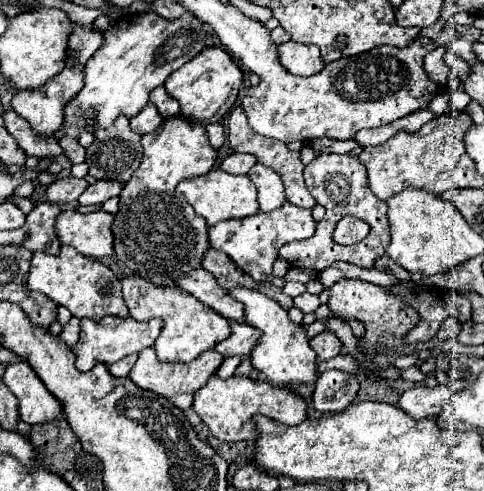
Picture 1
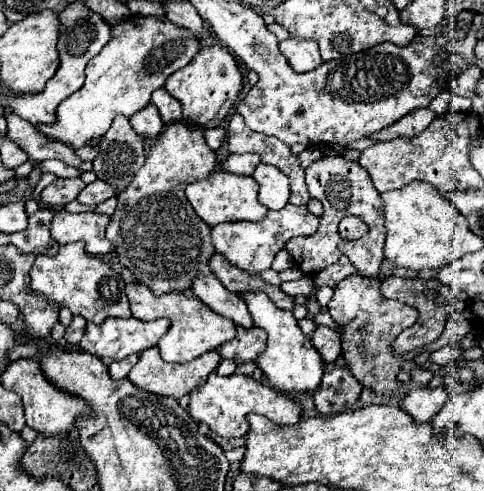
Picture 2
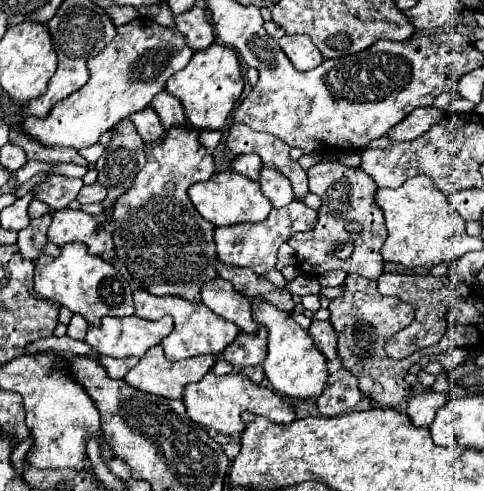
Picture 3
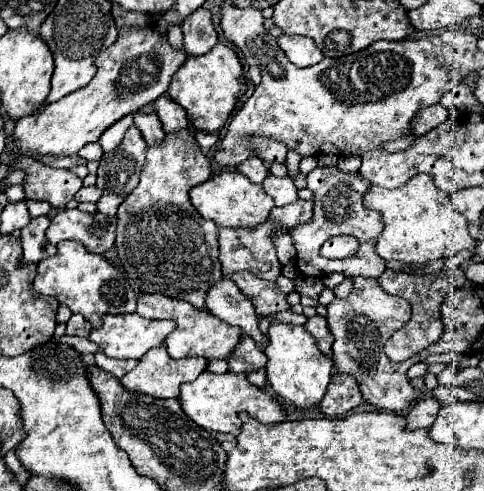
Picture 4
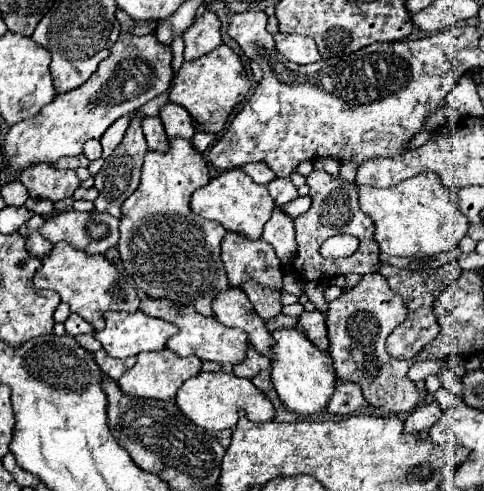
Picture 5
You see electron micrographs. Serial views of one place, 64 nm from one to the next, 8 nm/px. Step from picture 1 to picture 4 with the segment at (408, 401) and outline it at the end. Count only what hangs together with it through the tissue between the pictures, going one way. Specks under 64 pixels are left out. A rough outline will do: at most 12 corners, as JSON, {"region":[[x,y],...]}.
{"region":[[424,398],[406,414],[408,428],[430,428],[440,402]]}

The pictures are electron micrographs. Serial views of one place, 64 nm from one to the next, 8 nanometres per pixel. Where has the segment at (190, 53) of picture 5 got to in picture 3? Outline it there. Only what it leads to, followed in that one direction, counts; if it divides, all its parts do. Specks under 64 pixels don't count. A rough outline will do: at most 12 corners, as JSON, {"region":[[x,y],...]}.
{"region":[[192,6],[174,24],[194,50],[214,42],[204,8]]}

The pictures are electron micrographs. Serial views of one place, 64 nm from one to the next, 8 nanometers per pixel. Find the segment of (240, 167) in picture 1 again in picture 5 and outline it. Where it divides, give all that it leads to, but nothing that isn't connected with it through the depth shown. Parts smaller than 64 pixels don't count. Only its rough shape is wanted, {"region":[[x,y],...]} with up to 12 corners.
{"region":[[264,162],[242,168],[256,184],[268,184],[276,174]]}

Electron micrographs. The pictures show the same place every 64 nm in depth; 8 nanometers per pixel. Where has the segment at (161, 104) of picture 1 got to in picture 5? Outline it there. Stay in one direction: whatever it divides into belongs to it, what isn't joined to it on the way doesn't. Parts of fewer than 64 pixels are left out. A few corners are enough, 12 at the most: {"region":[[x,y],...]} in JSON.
{"region":[[164,104],[160,118],[170,138],[196,132],[186,108]]}

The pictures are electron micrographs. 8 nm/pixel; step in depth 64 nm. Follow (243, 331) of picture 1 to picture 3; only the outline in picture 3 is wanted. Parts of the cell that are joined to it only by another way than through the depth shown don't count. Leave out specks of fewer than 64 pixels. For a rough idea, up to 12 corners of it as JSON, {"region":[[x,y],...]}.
{"region":[[240,332],[222,352],[236,370],[262,364],[268,334]]}

